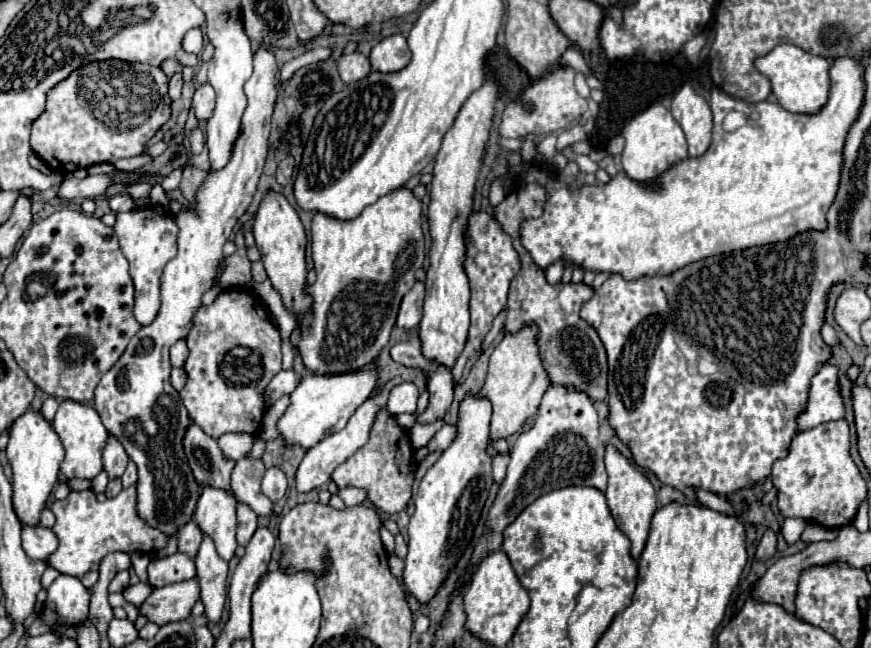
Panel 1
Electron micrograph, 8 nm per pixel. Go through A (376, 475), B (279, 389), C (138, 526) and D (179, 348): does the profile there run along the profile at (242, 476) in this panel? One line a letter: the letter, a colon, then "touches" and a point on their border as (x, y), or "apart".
A: apart
B: apart
C: apart
D: apart

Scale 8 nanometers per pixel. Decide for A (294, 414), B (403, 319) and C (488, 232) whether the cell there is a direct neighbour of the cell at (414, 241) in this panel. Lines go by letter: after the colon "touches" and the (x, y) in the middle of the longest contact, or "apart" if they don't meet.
A: touches (342, 372)
B: touches (401, 300)
C: apart

